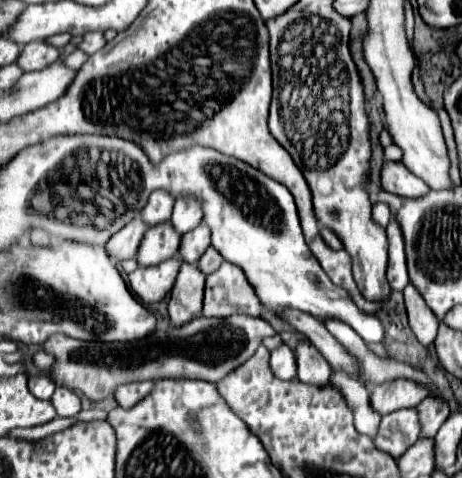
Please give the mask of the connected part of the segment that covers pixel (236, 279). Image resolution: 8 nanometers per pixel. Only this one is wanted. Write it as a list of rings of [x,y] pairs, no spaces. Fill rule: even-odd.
[[[223,260],[219,270],[207,276],[201,316],[261,316],[261,312],[263,306],[239,266],[233,266],[231,262]]]

